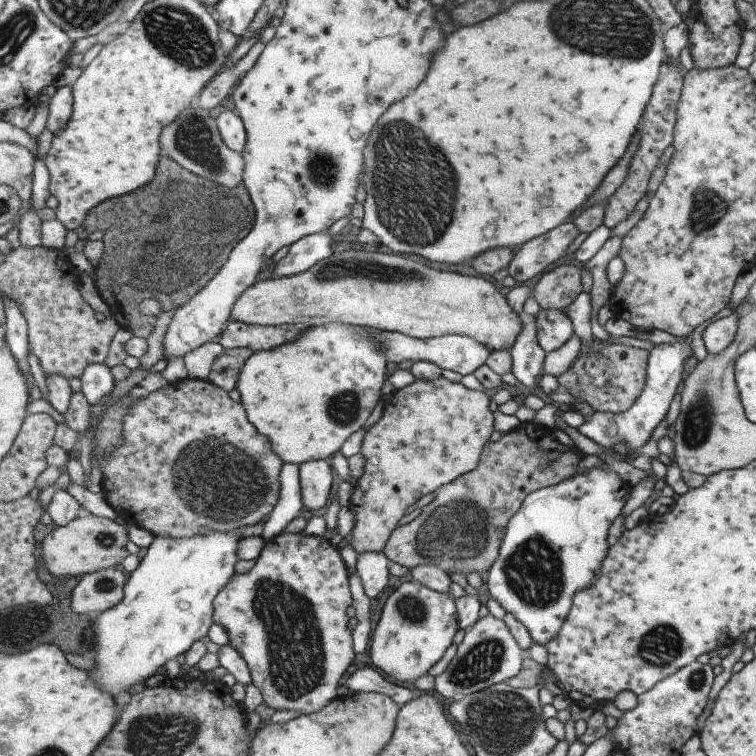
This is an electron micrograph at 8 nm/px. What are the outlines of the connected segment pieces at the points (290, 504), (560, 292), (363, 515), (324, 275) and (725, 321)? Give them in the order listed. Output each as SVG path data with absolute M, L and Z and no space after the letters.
M284 463L281 470L281 494L277 506L273 509L264 527L259 527L258 532L265 540L271 540L301 515L303 510L303 488L301 488L301 473L299 464Z
M563 264L548 271L539 278L534 288L534 297L543 310L557 309L565 311L573 300L585 288L585 280L581 280L581 273L585 273L577 264Z
M439 377L437 380L416 379L410 385L397 390L395 394L391 394L385 399L385 406L383 416L366 432L361 450L358 456L365 459L365 470L363 476L358 480L358 483L352 490L350 498L350 509L356 514L355 528L352 530L352 546L354 550L359 554L365 554L365 552L384 552L385 546L387 546L387 540L391 538L391 534L399 526L401 518L405 516L407 508L417 504L423 496L431 494L431 492L437 492L441 487L453 482L456 478L475 470L479 466L485 446L493 434L493 424L495 424L495 414L491 410L491 393L488 391L476 391L465 388L461 383L454 383L447 378Z
M348 249L333 253L309 270L285 278L269 278L256 282L243 292L233 306L232 320L247 324L323 324L339 323L400 332L416 339L432 339L445 335L468 336L485 344L491 352L510 351L523 330L523 317L507 304L505 291L491 284L484 276L435 270L423 262L405 258L385 249Z
M732 311L728 316L709 323L702 330L703 346L709 354L719 354L733 340L738 323L738 315Z

